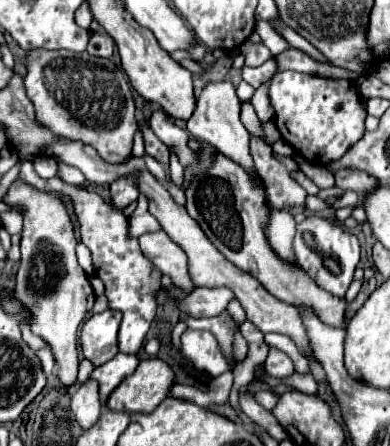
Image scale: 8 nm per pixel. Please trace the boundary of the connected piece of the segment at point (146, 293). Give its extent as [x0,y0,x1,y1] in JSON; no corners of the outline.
[19,161,161,355]

